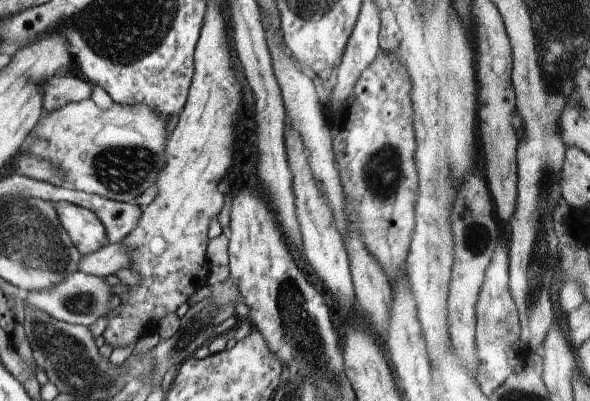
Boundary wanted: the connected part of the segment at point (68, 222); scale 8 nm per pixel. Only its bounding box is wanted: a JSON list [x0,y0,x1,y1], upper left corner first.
[54,200,107,256]

